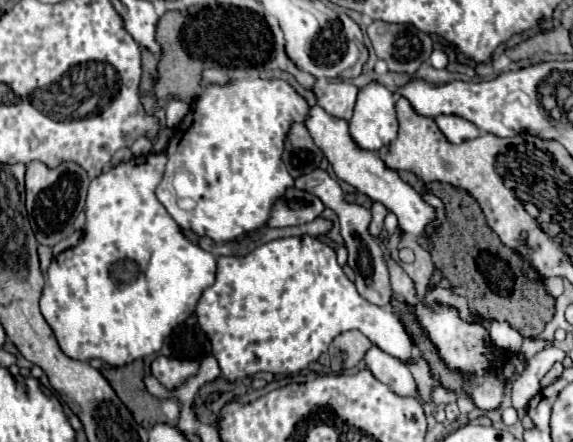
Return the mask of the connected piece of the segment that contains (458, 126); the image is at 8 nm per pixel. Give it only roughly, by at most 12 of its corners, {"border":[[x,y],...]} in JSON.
{"border":[[438,116],[436,124],[452,144],[480,136],[460,116]]}

